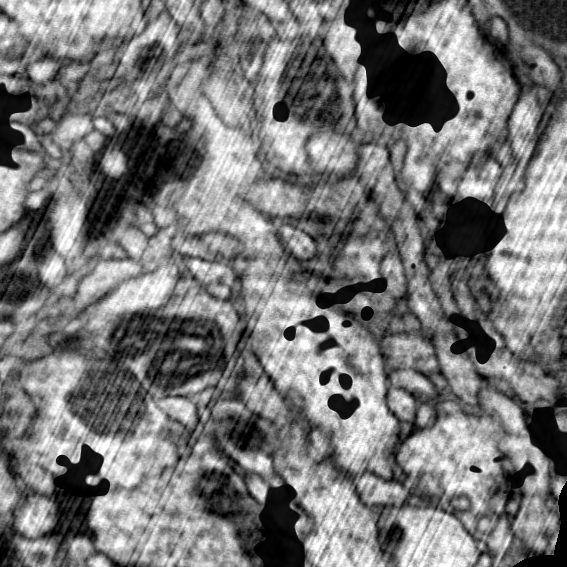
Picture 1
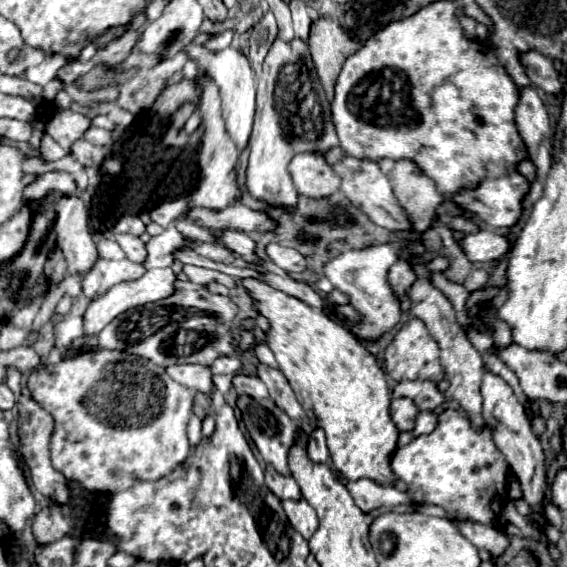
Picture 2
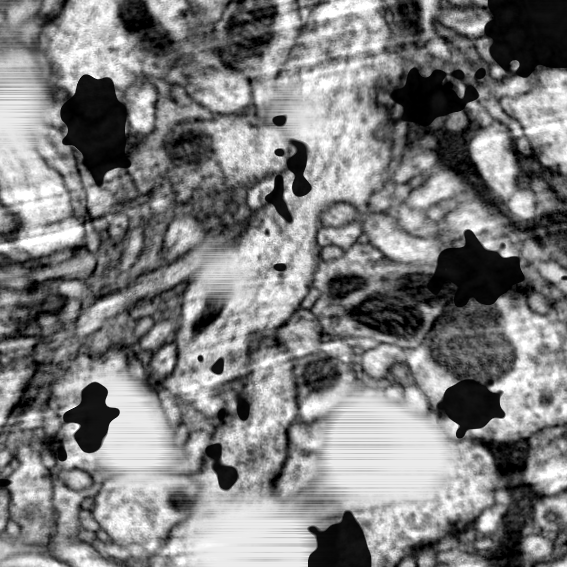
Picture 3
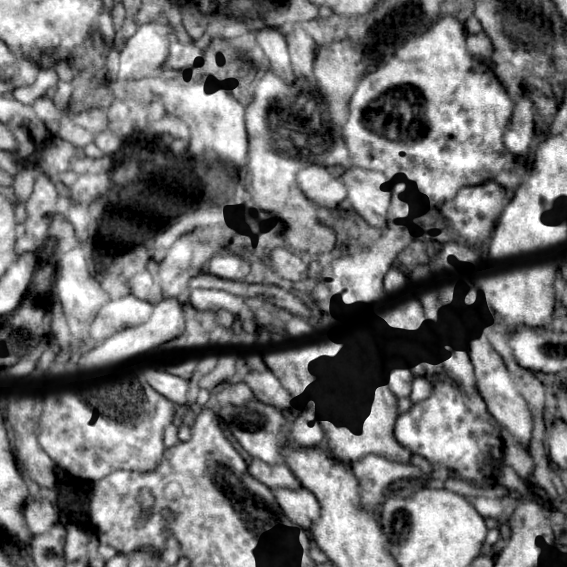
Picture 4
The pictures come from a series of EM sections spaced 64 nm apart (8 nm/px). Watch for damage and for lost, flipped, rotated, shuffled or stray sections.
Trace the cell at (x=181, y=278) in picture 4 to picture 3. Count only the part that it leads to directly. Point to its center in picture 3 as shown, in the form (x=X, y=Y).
(x=413, y=221)

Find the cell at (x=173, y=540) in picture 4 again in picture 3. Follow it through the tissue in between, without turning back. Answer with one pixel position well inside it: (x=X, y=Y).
(x=427, y=559)

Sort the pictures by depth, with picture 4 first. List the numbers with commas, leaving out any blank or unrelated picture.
4, 2, 1, 3

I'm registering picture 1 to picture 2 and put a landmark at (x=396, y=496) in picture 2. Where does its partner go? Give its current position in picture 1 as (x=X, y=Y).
(x=403, y=492)

